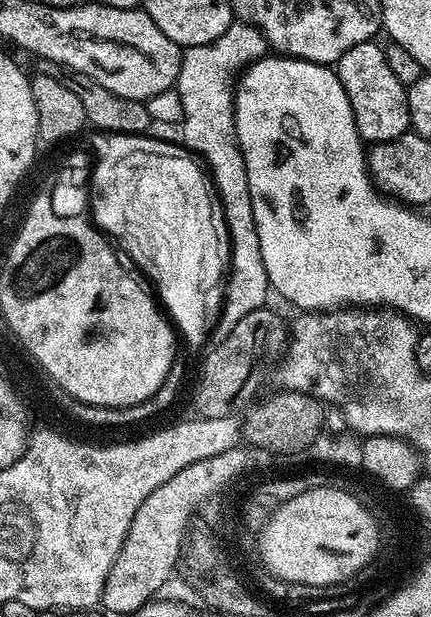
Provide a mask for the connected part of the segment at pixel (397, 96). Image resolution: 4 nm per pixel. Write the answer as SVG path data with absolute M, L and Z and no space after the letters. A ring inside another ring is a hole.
M376 40L364 41L338 59L335 72L347 91L351 111L355 115L355 127L361 140L366 143L390 141L410 132L409 108L407 107L406 86L395 79L384 48Z

